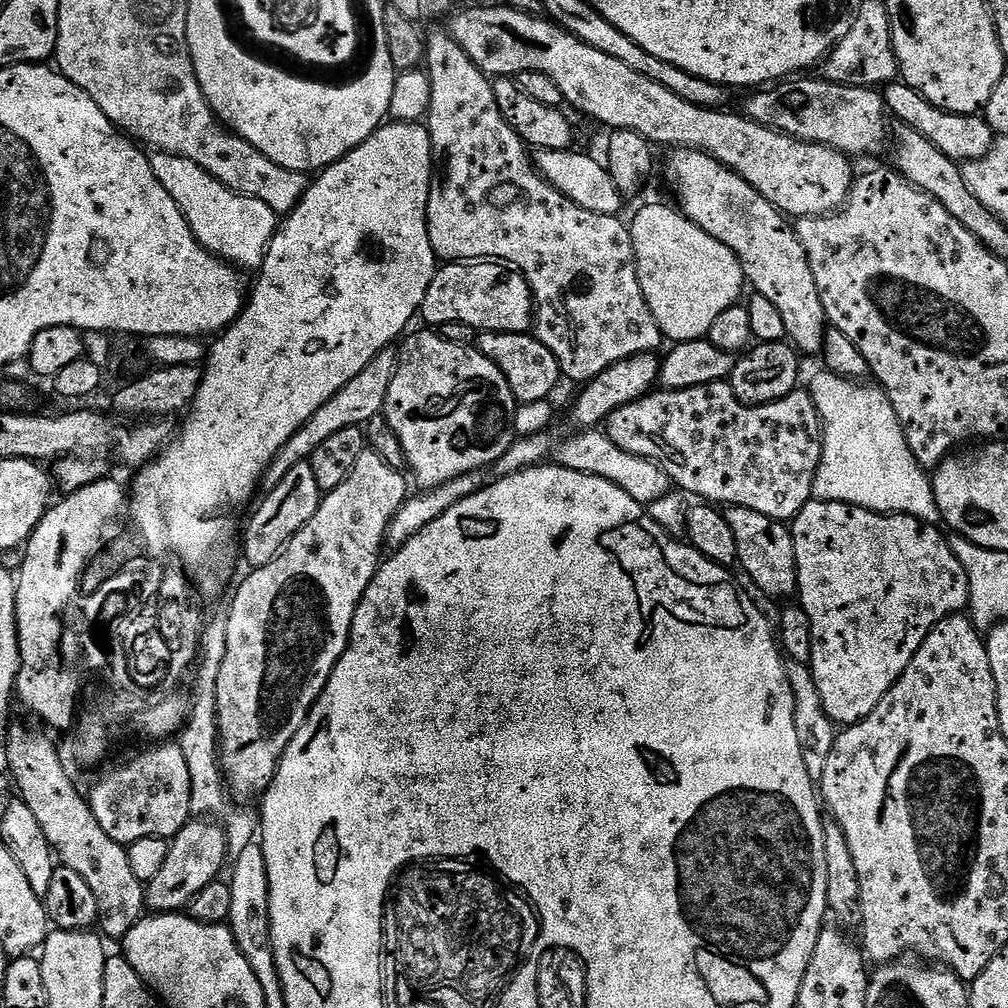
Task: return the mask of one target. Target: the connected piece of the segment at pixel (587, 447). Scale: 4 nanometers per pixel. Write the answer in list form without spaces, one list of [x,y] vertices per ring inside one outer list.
[[[582,430],[574,434],[576,435],[566,439],[561,445],[559,443],[555,449],[554,460],[560,467],[578,470],[579,473],[588,473],[591,476],[614,482],[635,501],[645,506],[671,491],[672,483],[669,475],[658,464],[622,450],[603,431]]]

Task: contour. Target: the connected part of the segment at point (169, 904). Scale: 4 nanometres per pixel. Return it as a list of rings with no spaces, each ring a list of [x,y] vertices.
[[[192,818],[176,836],[171,838],[166,854],[166,862],[162,862],[162,870],[154,874],[152,880],[146,884],[146,904],[153,913],[156,914],[176,914],[181,910],[187,909],[188,904],[212,880],[221,875],[220,871],[224,868],[224,860],[227,859],[228,843],[224,838],[224,829],[219,823],[213,822],[208,818]]]

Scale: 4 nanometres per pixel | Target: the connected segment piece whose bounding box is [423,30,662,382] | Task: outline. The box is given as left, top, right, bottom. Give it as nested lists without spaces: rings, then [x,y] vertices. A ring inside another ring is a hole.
[[[449,31],[427,33],[423,63],[426,65],[426,71],[430,78],[430,110],[426,117],[426,127],[432,139],[432,189],[428,199],[428,233],[430,234],[430,246],[434,250],[437,261],[480,262],[485,260],[499,262],[505,266],[511,266],[524,276],[532,291],[534,335],[542,342],[542,346],[546,346],[546,350],[550,350],[554,354],[554,358],[558,358],[558,366],[567,379],[569,376],[572,380],[587,382],[598,374],[602,374],[602,370],[614,366],[614,362],[637,356],[643,352],[656,352],[659,349],[660,340],[662,341],[662,333],[642,294],[642,286],[638,282],[636,255],[629,225],[625,221],[623,224],[619,215],[594,214],[590,210],[578,206],[536,171],[533,157],[524,140],[518,138],[518,134],[514,134],[514,130],[510,130],[506,118],[502,118],[502,110],[498,110],[498,102],[494,102],[492,80],[480,71],[479,66],[468,57],[466,50],[462,50],[462,46],[458,46],[458,42]]]

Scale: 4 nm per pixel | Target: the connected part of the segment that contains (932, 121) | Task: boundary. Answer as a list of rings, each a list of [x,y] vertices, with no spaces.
[[[893,82],[887,85],[883,89],[882,95],[887,111],[893,117],[896,115],[901,120],[899,123],[903,127],[912,128],[918,134],[930,138],[930,142],[934,142],[934,146],[938,146],[938,150],[942,150],[942,154],[946,154],[951,160],[957,162],[977,160],[992,149],[994,133],[983,115],[959,116],[953,112],[936,108],[930,102],[926,102],[926,98],[922,98],[922,94],[918,94],[903,82]]]

